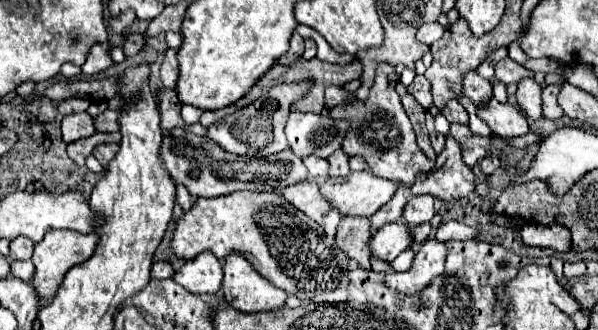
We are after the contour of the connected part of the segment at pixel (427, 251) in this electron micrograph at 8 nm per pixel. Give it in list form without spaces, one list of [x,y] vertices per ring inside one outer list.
[[[425,240],[425,244],[415,254],[413,266],[405,272],[387,272],[385,286],[407,296],[423,292],[423,288],[427,288],[435,276],[443,274],[445,254],[447,248],[443,242]]]

